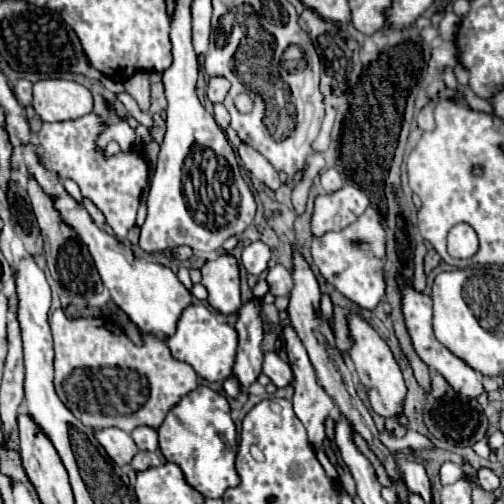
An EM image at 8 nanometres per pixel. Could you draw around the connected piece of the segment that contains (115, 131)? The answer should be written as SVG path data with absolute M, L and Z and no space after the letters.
M126 120L111 124L104 130L97 139L97 148L104 149L107 141L116 141L123 152L130 151L135 144L135 131L129 126Z

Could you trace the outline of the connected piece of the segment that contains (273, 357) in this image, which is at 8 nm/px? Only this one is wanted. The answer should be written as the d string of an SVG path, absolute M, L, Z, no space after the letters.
M275 351L267 353L267 357L263 361L263 373L271 379L271 383L275 387L285 387L293 379L293 373L291 373L289 363L283 361Z

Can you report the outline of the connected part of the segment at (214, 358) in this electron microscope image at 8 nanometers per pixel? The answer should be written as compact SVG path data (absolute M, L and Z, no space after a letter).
M205 305L185 307L177 323L175 335L167 337L165 343L177 361L189 363L195 373L205 381L223 381L231 377L231 367L235 363L237 349L237 331L227 321L219 321Z

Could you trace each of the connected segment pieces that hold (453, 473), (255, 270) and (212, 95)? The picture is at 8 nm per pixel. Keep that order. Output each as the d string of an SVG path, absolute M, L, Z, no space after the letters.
M445 463L439 475L441 475L441 483L445 485L447 481L455 481L457 477L461 477L461 469L459 469L459 465L453 465L453 463Z
M253 241L249 247L243 249L241 263L243 263L243 267L247 269L249 275L261 275L267 269L269 257L271 257L269 247L261 241Z
M219 77L209 79L207 97L209 97L211 103L223 103L223 99L227 97L227 91L229 91L229 83L227 83L227 79L219 79Z

